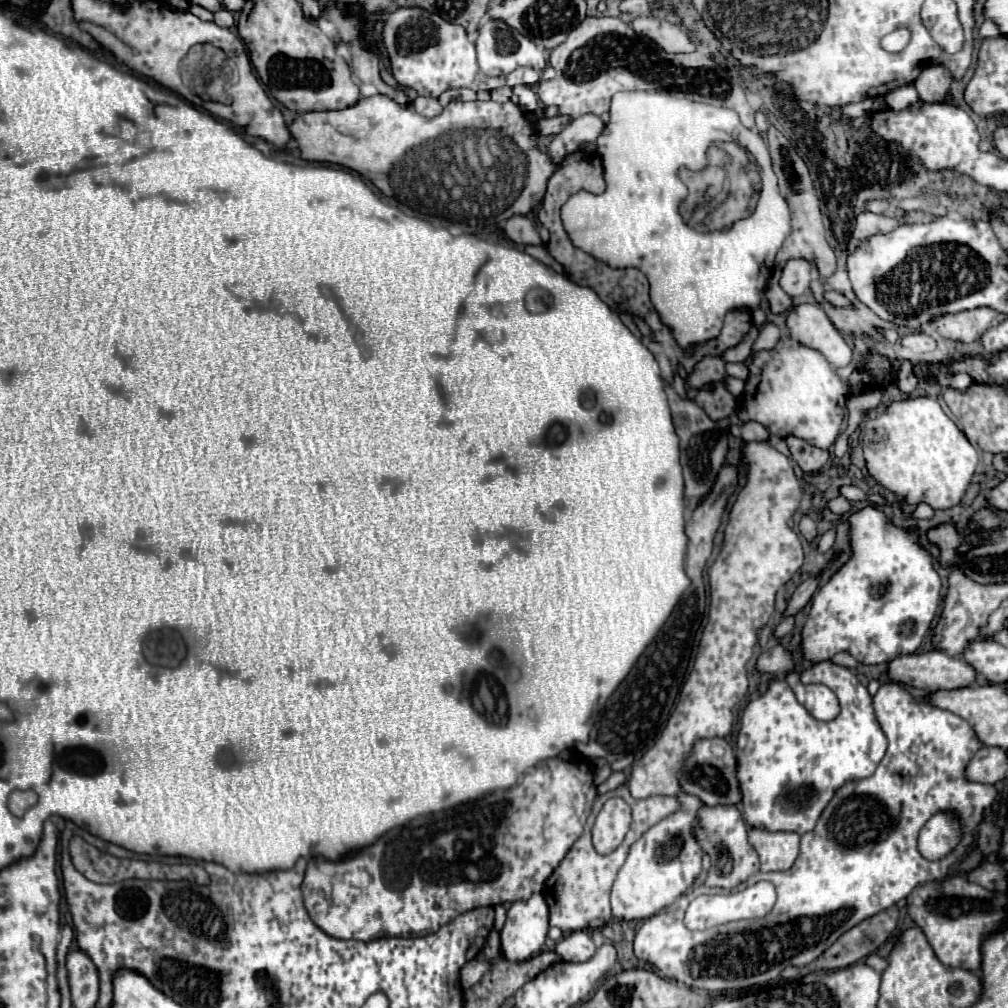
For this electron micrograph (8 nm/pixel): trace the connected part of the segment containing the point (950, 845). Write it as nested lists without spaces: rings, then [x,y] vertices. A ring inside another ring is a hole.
[[[936,812],[920,830],[918,850],[928,860],[938,860],[954,852],[962,840],[962,822],[954,812]]]

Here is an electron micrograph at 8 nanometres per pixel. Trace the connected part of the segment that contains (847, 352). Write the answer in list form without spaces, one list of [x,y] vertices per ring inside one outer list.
[[[800,304],[792,308],[786,324],[794,340],[822,352],[832,366],[842,368],[850,364],[852,348],[846,344],[846,340],[840,336],[838,328],[830,322],[828,316],[824,322],[824,310],[818,304]]]

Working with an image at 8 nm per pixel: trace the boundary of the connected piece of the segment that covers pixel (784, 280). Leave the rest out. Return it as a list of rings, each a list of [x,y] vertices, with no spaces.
[[[804,258],[788,260],[780,278],[780,286],[790,296],[802,296],[810,286],[810,262]]]

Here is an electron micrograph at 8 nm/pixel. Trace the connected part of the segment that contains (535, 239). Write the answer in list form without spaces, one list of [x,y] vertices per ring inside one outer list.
[[[512,216],[512,218],[508,218],[504,232],[516,244],[542,244],[534,222],[528,220],[526,216]]]

